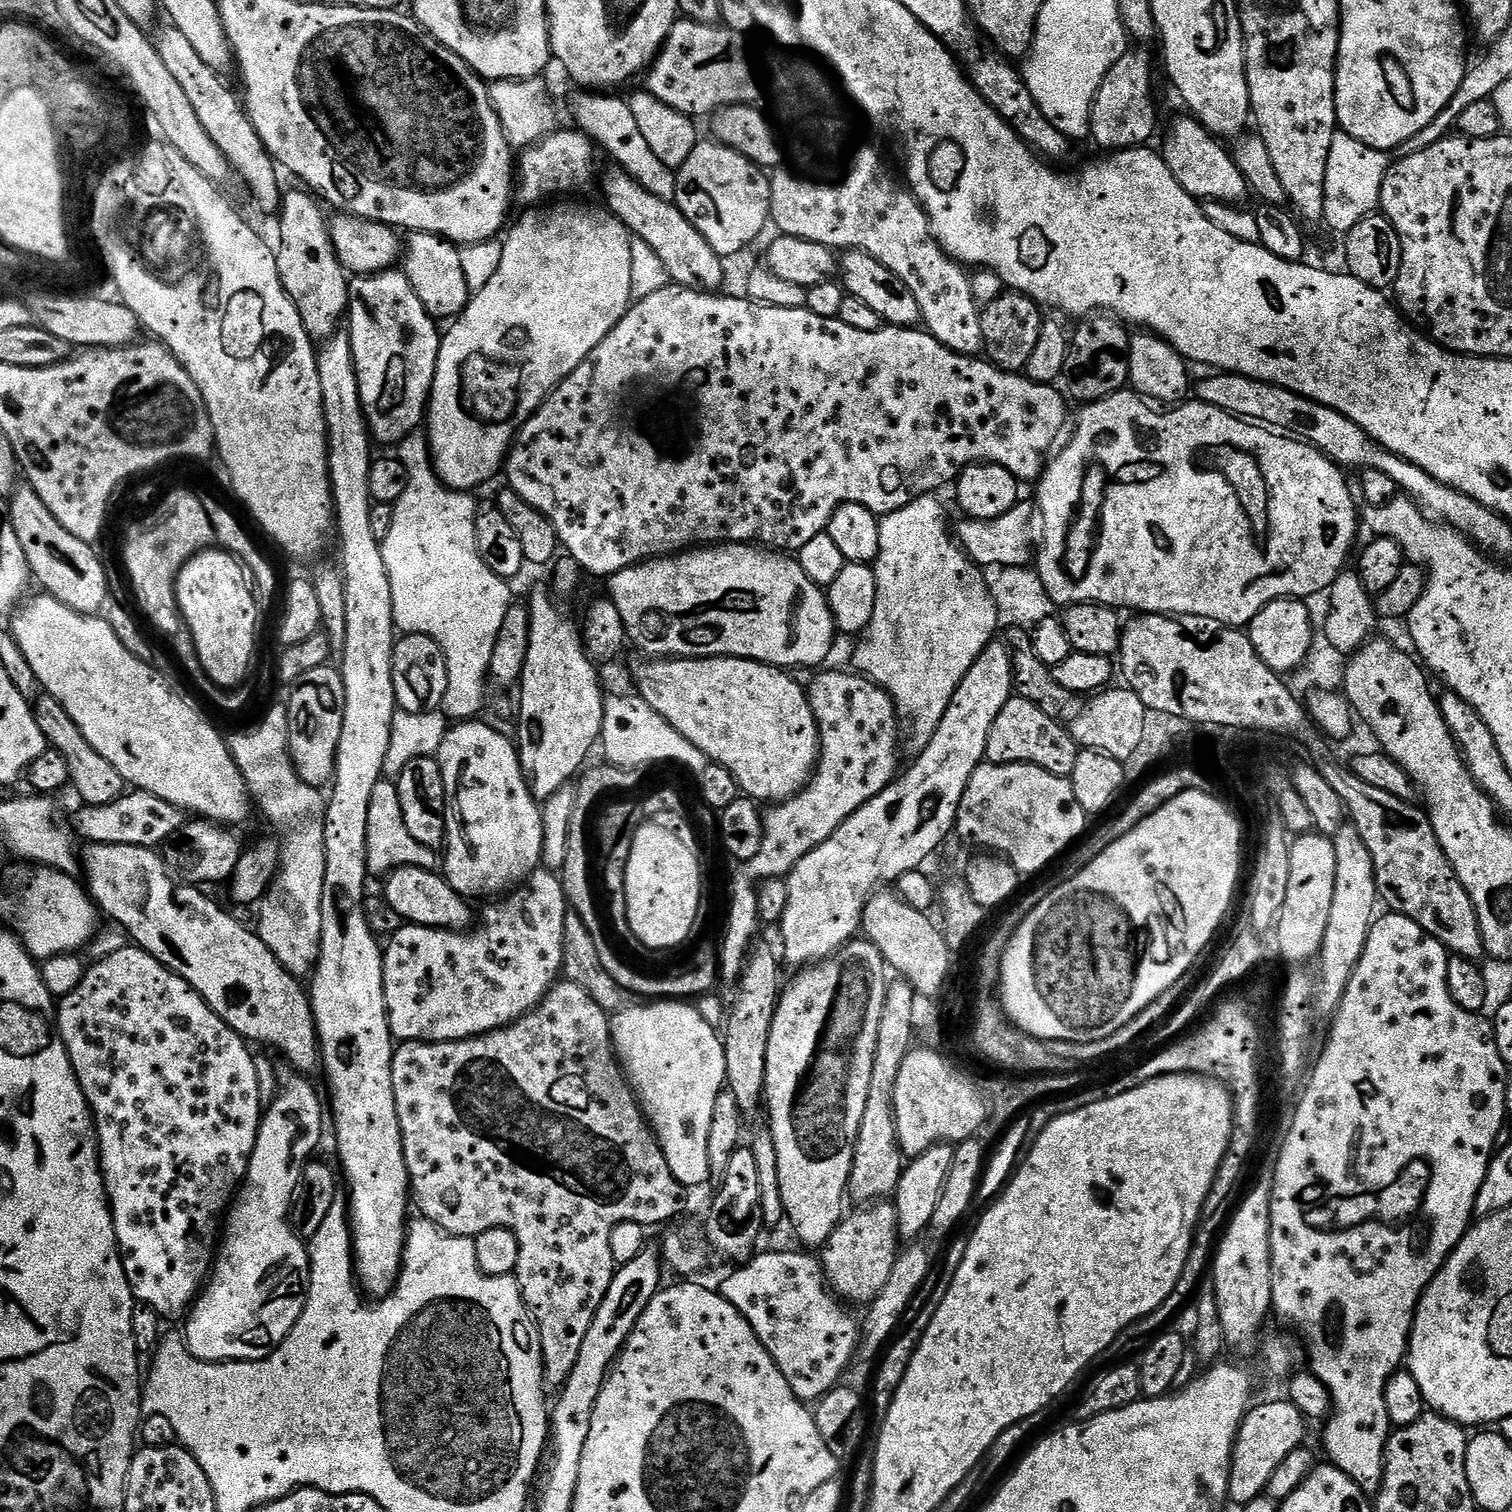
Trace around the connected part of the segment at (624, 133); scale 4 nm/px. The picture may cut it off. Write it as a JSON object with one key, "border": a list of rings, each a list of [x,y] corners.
{"border":[[[578,92],[572,100],[572,114],[575,124],[585,135],[601,146],[629,176],[634,177],[650,194],[671,201],[676,191],[676,177],[673,169],[656,159],[634,119],[629,103],[623,99],[612,98],[610,94]]]}

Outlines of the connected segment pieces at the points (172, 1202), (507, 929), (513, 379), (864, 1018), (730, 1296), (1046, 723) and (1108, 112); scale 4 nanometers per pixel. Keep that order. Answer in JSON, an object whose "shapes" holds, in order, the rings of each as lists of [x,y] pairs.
{"shapes":[[[[126,946],[109,956],[99,957],[93,968],[89,967],[70,994],[59,1001],[54,1012],[54,1028],[58,1038],[68,1051],[72,1070],[80,1089],[92,1109],[96,1125],[96,1142],[100,1149],[100,1173],[104,1175],[104,1191],[112,1210],[112,1225],[116,1231],[116,1245],[120,1248],[120,1260],[132,1295],[143,1307],[152,1308],[157,1316],[183,1317],[195,1301],[202,1285],[209,1279],[218,1248],[218,1233],[222,1228],[222,1217],[229,1211],[242,1181],[248,1175],[248,1160],[256,1145],[262,1115],[262,1093],[256,1069],[257,1057],[252,1056],[249,1041],[239,1036],[206,1001],[178,974],[174,974],[149,952],[135,946]]],[[[537,870],[515,890],[509,891],[503,898],[489,904],[492,905],[481,916],[479,913],[480,928],[472,926],[467,930],[449,930],[447,928],[423,928],[420,924],[408,924],[400,926],[404,928],[398,929],[393,934],[392,941],[386,944],[383,949],[384,997],[388,1011],[388,1029],[392,1031],[393,1037],[397,1041],[422,1040],[430,1044],[445,1044],[451,1040],[468,1040],[471,1036],[481,1036],[487,1032],[493,1032],[516,1020],[521,1020],[527,1012],[537,1008],[545,994],[548,993],[548,989],[557,983],[564,966],[564,916],[570,910],[568,900],[564,897],[563,879],[555,872]]],[[[552,208],[549,212],[544,210],[528,210],[524,217],[512,228],[508,241],[503,241],[498,253],[500,261],[492,272],[492,277],[484,280],[482,290],[478,290],[468,301],[463,312],[455,317],[454,324],[460,332],[480,332],[480,357],[472,353],[472,344],[468,340],[441,339],[440,353],[436,363],[436,373],[432,383],[432,394],[428,398],[428,410],[426,413],[426,435],[428,437],[428,450],[432,453],[432,466],[440,481],[447,488],[455,488],[457,492],[471,493],[472,488],[484,484],[495,472],[499,473],[506,463],[506,457],[517,431],[521,424],[535,414],[537,408],[544,403],[544,397],[554,391],[558,385],[579,366],[582,361],[593,352],[594,349],[618,326],[618,322],[628,313],[633,303],[632,279],[630,278],[631,244],[628,227],[617,220],[607,211],[595,212],[592,208]]],[[[856,938],[844,945],[840,951],[829,956],[827,960],[821,960],[811,966],[804,966],[792,981],[783,985],[780,1000],[776,1004],[774,1022],[770,1026],[770,1038],[766,1046],[766,1082],[764,1083],[763,1107],[768,1108],[768,1124],[777,1150],[777,1178],[781,1192],[781,1204],[784,1207],[784,1215],[787,1223],[792,1223],[796,1236],[801,1240],[803,1247],[808,1250],[823,1248],[826,1238],[834,1231],[845,1215],[846,1193],[848,1179],[851,1176],[852,1158],[855,1154],[856,1139],[859,1134],[859,1126],[862,1125],[862,1116],[866,1109],[866,1098],[870,1089],[870,1076],[874,1067],[874,1052],[878,1046],[878,1021],[882,1019],[882,1006],[886,998],[888,984],[884,980],[886,965],[882,954],[867,939]]],[[[799,1251],[753,1255],[743,1266],[737,1267],[740,1268],[737,1272],[725,1278],[718,1291],[740,1311],[742,1318],[746,1318],[760,1345],[774,1358],[786,1382],[790,1382],[796,1399],[819,1402],[841,1383],[853,1363],[861,1325],[830,1291],[819,1255]]],[[[1016,694],[1006,702],[1006,706],[1002,706],[986,742],[987,763],[1033,764],[1055,776],[1071,777],[1078,755],[1076,740],[1065,725],[1063,728],[1054,717],[1047,716],[1043,712],[1045,709],[1035,699],[1032,700]]],[[[1136,46],[1124,52],[1122,58],[1114,62],[1114,66],[1110,66],[1110,74],[1106,74],[1094,98],[1094,106],[1090,114],[1090,136],[1102,147],[1108,148],[1104,150],[1123,150],[1147,145],[1148,139],[1156,132],[1156,100],[1152,97],[1152,56],[1140,48],[1143,47]]]]}

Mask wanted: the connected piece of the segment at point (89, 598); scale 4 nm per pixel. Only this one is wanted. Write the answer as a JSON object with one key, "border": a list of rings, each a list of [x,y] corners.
{"border":[[[21,482],[13,490],[12,501],[6,505],[6,511],[8,520],[14,526],[18,536],[18,542],[22,544],[22,550],[28,559],[28,567],[35,583],[37,580],[44,587],[41,589],[47,595],[52,596],[58,602],[62,602],[70,610],[80,612],[83,616],[97,615],[101,611],[99,608],[108,600],[108,572],[104,569],[99,554],[95,552],[97,549],[91,544],[74,538],[74,534],[70,534],[58,522],[58,518],[54,518],[54,514],[50,514],[50,510],[46,510],[46,502],[42,502],[42,498],[38,498],[38,494],[27,482]]]}

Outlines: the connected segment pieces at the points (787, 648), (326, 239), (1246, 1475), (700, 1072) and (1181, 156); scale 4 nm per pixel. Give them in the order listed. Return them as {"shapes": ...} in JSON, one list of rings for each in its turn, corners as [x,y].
{"shapes":[[[[731,542],[721,543],[719,546],[700,546],[695,550],[685,550],[679,554],[673,554],[671,556],[662,556],[654,560],[645,560],[643,564],[635,564],[629,568],[623,568],[621,572],[616,572],[613,576],[607,577],[606,584],[608,584],[607,595],[610,597],[610,601],[613,606],[618,610],[618,614],[621,615],[622,622],[627,628],[627,639],[633,644],[636,643],[642,651],[645,652],[645,657],[648,658],[683,658],[685,660],[699,660],[706,656],[737,656],[743,660],[757,660],[763,664],[772,664],[775,668],[783,668],[785,670],[796,670],[792,668],[816,668],[819,669],[824,659],[832,652],[832,643],[835,642],[836,636],[838,637],[838,629],[834,618],[832,617],[832,611],[828,605],[828,598],[823,587],[816,585],[810,578],[807,577],[807,574],[803,572],[803,568],[800,565],[799,559],[793,558],[788,554],[781,554],[776,550],[769,550],[763,546],[757,546],[754,544],[734,544]]],[[[303,191],[283,193],[278,209],[280,248],[278,244],[275,249],[276,261],[282,286],[294,302],[309,336],[313,341],[323,342],[337,332],[339,324],[336,323],[345,319],[350,280],[344,265],[336,257],[330,220],[324,217],[321,201],[311,191]]],[[[1287,1398],[1272,1400],[1269,1404],[1256,1402],[1249,1407],[1232,1447],[1228,1500],[1234,1502],[1233,1505],[1254,1502],[1254,1498],[1267,1493],[1270,1474],[1278,1470],[1278,1465],[1286,1459],[1286,1454],[1305,1443],[1304,1424],[1306,1425],[1306,1417]]],[[[661,1000],[637,1004],[637,1008],[621,1007],[621,1012],[611,1017],[612,1047],[644,1119],[666,1154],[670,1174],[685,1189],[696,1188],[710,1180],[706,1141],[710,1118],[714,1118],[714,1098],[726,1084],[724,1042],[721,1033],[715,1032],[691,1003]]],[[[1184,114],[1181,120],[1173,122],[1168,132],[1168,141],[1162,147],[1162,155],[1174,178],[1178,178],[1180,185],[1197,200],[1222,200],[1226,204],[1236,204],[1244,195],[1249,195],[1250,189],[1232,160],[1231,151],[1220,144],[1223,143],[1199,120]]]]}

